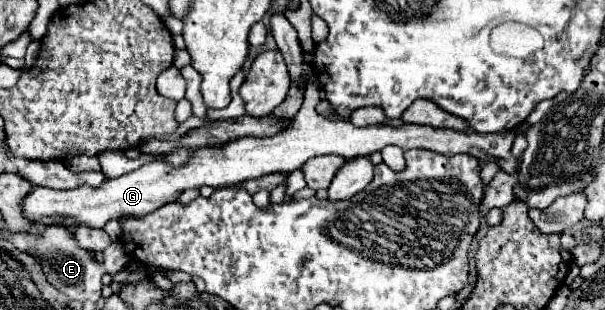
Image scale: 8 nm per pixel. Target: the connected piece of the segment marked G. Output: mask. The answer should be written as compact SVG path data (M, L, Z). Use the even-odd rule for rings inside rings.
M316 75L308 77L304 103L300 111L294 115L292 123L274 137L240 137L238 141L230 141L220 147L206 147L198 149L194 157L182 167L172 169L162 161L154 161L150 165L144 165L132 173L120 175L116 179L106 179L100 187L82 185L72 191L58 191L50 187L32 187L32 191L22 199L22 215L36 223L42 217L68 217L74 219L76 225L88 225L88 227L104 227L112 219L122 217L144 217L146 213L152 213L172 201L176 201L184 191L188 189L200 189L204 185L210 185L214 189L218 187L234 187L248 179L258 179L270 173L292 173L296 169L302 169L302 165L320 155L342 155L346 159L356 159L362 155L372 155L374 151L384 149L386 145L398 145L404 151L408 149L432 149L442 155L456 155L456 153L468 153L478 157L480 161L496 161L506 173L514 173L518 167L518 159L512 157L510 147L514 141L514 133L460 133L454 129L436 129L426 125L414 125L404 123L400 127L392 125L366 125L356 127L350 121L330 121L316 113L316 105L320 101L320 81Z

